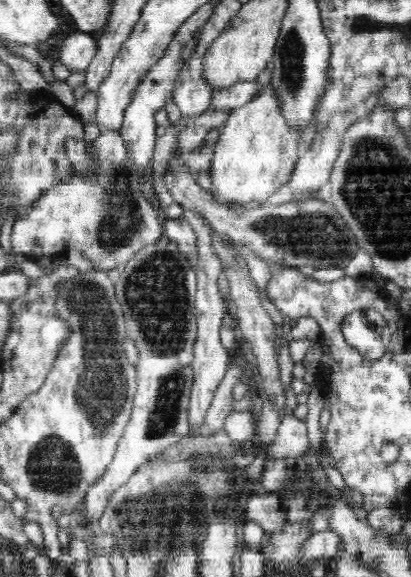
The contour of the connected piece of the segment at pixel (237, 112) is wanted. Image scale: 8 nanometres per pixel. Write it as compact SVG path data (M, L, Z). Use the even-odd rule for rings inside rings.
M270 84L267 89L257 93L257 97L251 102L232 110L223 125L209 171L214 194L221 203L225 205L238 203L243 209L247 209L247 205L251 203L265 201L283 184L288 183L298 160L297 147L299 147L299 136L289 128L289 124L285 123L285 116L281 115L281 100L277 100L274 88Z

